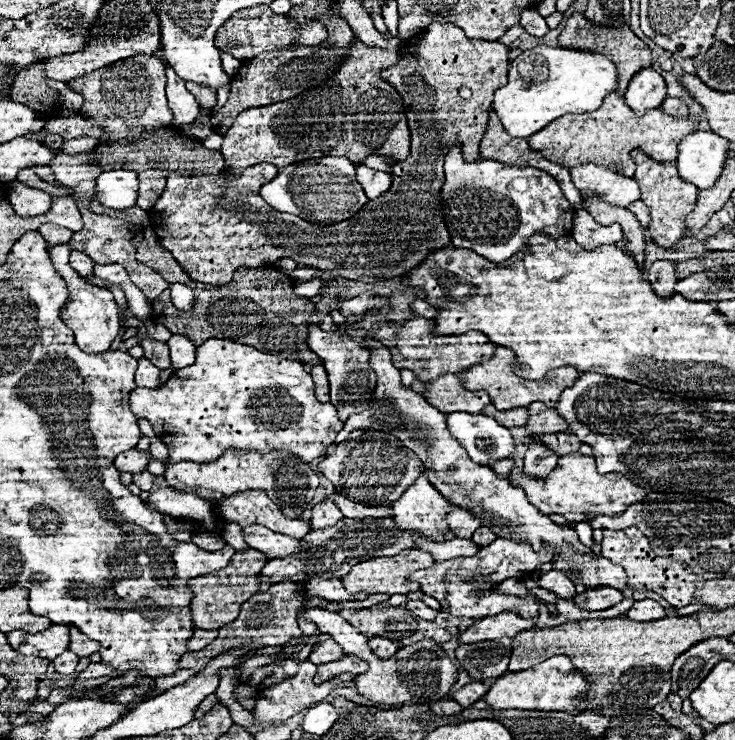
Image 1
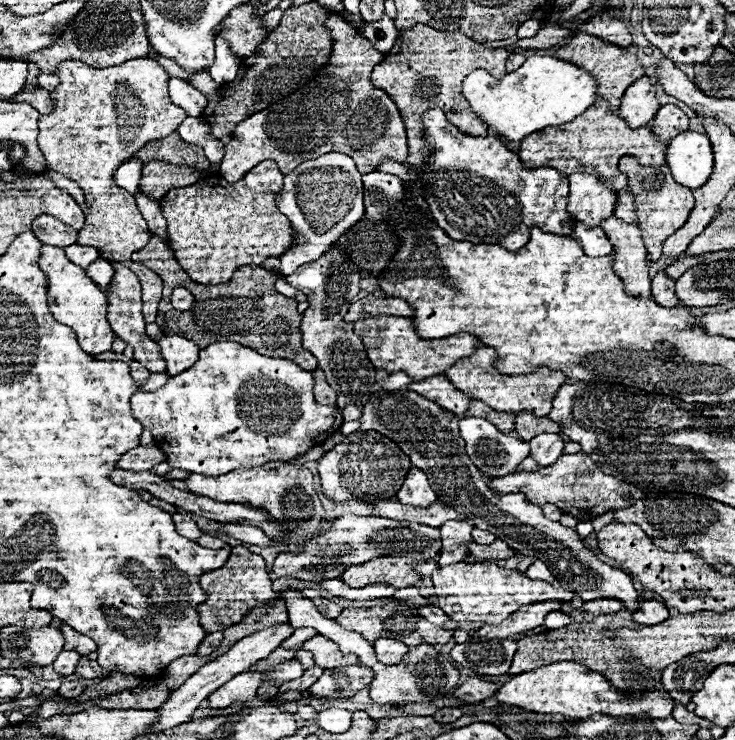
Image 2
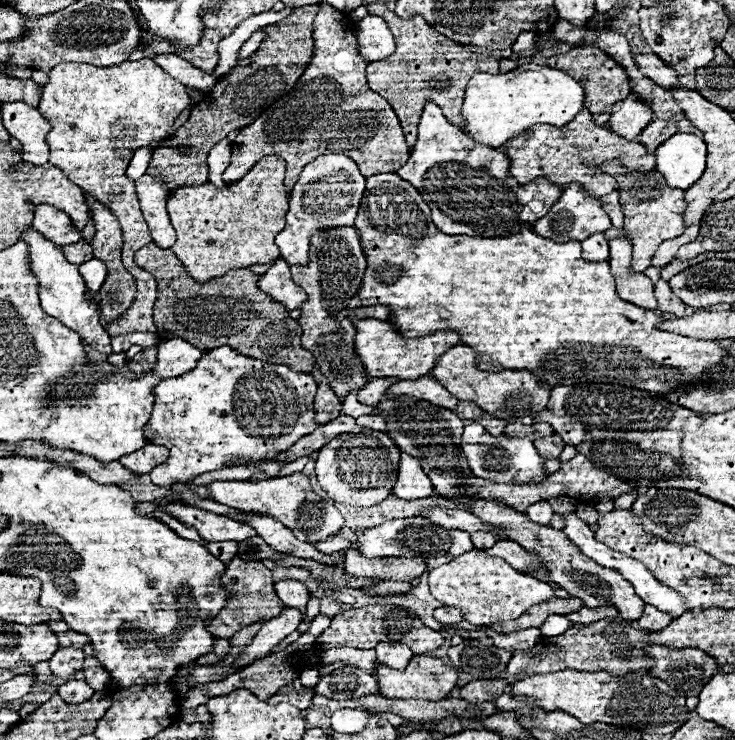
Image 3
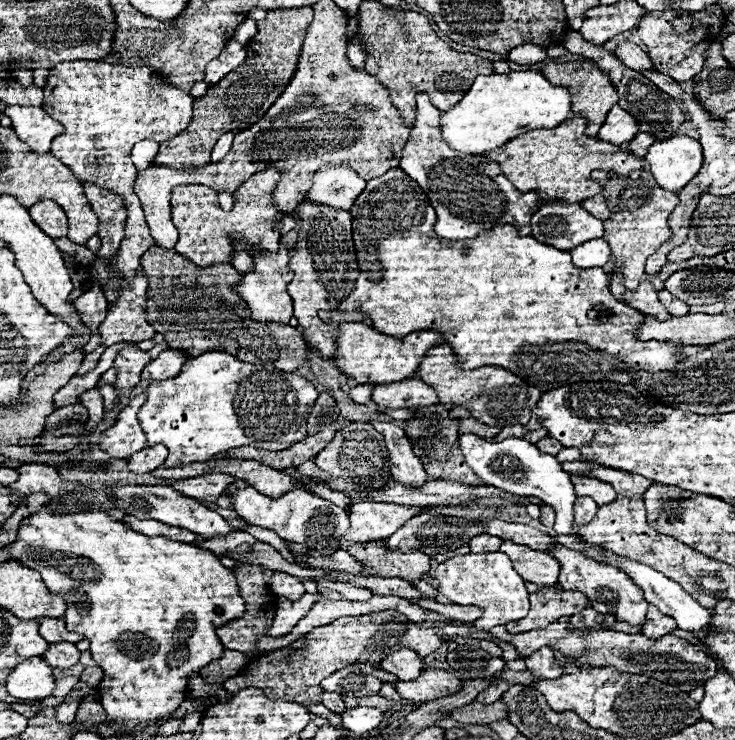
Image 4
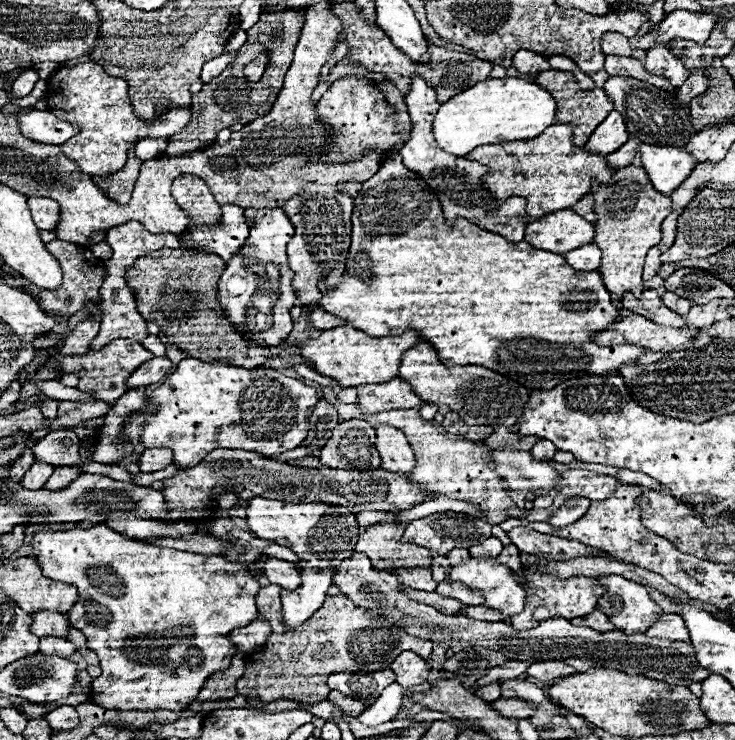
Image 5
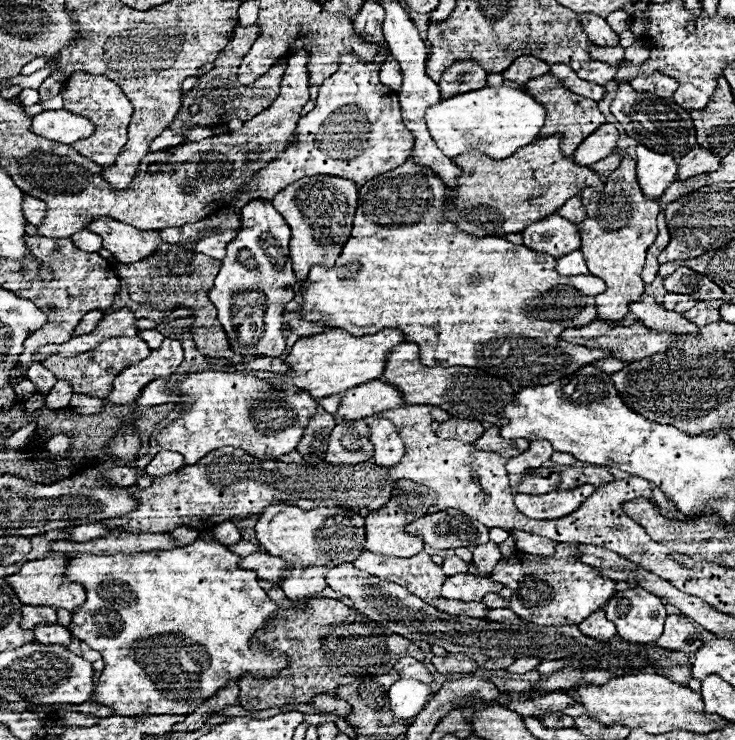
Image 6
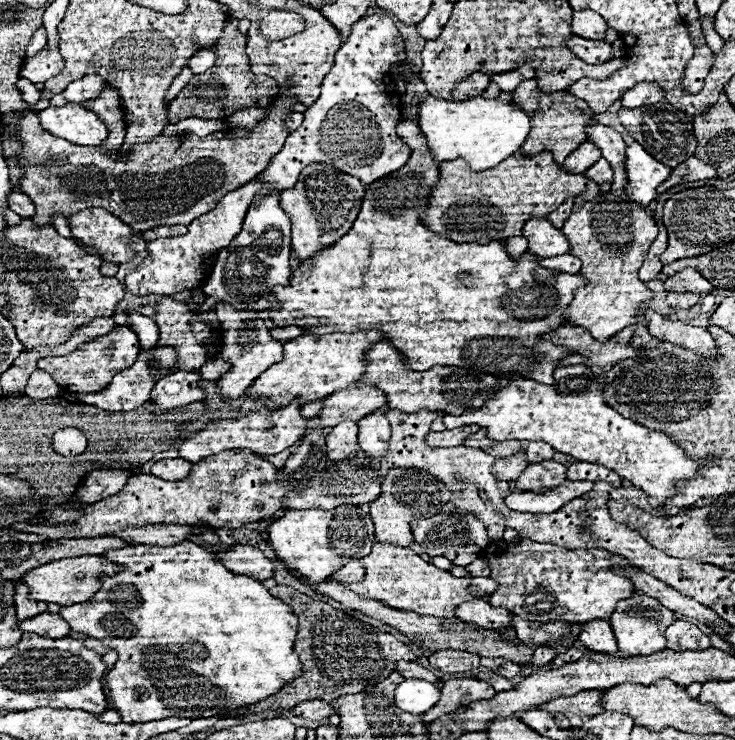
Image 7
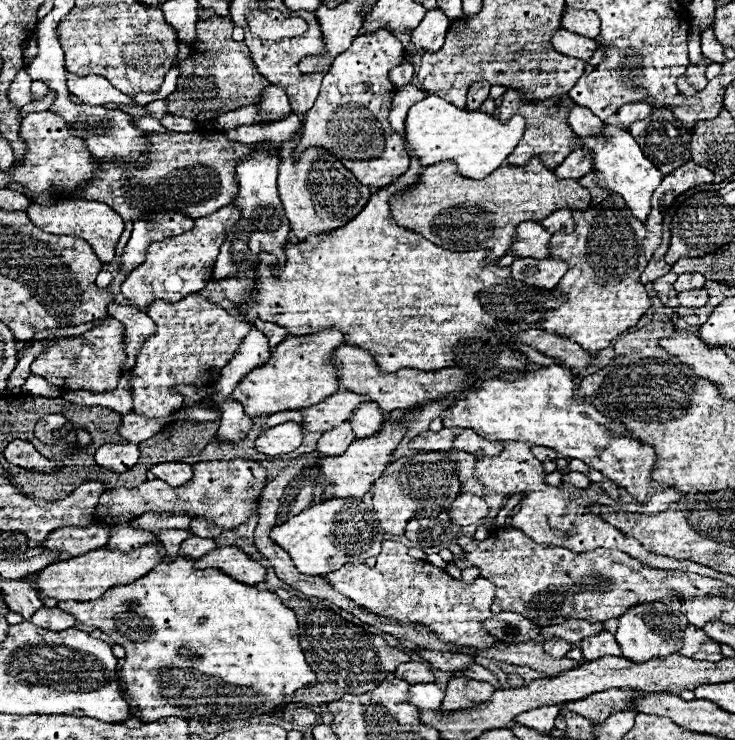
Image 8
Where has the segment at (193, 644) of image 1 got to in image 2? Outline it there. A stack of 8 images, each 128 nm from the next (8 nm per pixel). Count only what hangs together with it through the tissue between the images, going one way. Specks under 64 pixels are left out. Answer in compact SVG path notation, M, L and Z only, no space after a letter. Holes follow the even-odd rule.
M212 632L212 634L208 634L208 636L204 638L204 642L198 646L198 652L196 652L196 654L200 654L200 656L210 656L210 654L220 646L220 642L222 642L222 632Z

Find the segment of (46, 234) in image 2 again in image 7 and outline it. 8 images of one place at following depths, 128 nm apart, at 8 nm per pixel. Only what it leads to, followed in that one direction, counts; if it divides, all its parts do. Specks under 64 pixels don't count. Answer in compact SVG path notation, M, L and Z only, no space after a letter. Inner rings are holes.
M12 190L8 196L8 204L10 208L20 214L20 216L34 216L34 202L30 200L28 194L20 192L20 190Z

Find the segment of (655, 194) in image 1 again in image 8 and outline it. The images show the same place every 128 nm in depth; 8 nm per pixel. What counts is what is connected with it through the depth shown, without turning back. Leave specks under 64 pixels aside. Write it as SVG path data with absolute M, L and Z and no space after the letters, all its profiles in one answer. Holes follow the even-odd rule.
M578 104L572 106L572 110L568 114L568 124L580 138L598 136L598 134L602 134L602 126L604 126L604 122L598 116L594 116L590 110L586 110L584 106L578 106ZM618 196L606 198L600 204L600 208L574 212L574 222L576 228L572 234L554 234L550 240L550 258L564 260L570 266L570 270L562 276L562 280L552 292L554 296L556 294L568 296L568 300L554 310L546 310L542 320L538 322L538 328L550 334L564 336L572 342L578 342L582 350L586 350L590 356L596 356L600 350L608 348L610 342L616 340L616 336L636 326L638 320L650 308L650 298L644 290L644 284L640 284L640 274L646 268L646 258L642 252L642 240L646 236L646 228L630 214L630 210L626 210L622 198Z

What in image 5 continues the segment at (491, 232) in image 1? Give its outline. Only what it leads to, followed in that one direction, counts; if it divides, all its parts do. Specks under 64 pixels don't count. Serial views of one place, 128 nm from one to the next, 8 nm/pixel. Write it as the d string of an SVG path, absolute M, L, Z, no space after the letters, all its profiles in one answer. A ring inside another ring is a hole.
M412 76L410 80L412 80L410 82L410 92L404 96L404 102L406 102L410 118L412 118L412 138L400 150L400 154L404 158L404 164L410 170L422 174L422 178L436 190L438 200L442 202L442 208L446 212L448 222L454 222L458 216L462 216L466 220L472 220L480 228L498 232L498 234L502 234L504 238L510 238L510 240L512 240L512 230L518 230L518 232L522 230L524 232L526 200L522 200L520 196L512 196L504 204L496 204L490 198L488 190L482 188L482 176L488 174L488 168L474 162L474 160L452 156L436 144L436 140L432 136L432 120L434 120L434 114L438 112L438 106L440 106L438 100L436 100L436 90L420 76Z

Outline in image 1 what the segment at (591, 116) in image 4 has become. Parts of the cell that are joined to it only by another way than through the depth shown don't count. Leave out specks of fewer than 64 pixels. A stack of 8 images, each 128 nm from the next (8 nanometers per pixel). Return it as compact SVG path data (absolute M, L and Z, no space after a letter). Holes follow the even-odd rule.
M574 14L572 18L568 18L566 28L562 30L558 44L562 48L570 48L570 50L590 50L590 52L598 52L598 54L606 54L618 72L618 82L616 82L616 92L622 96L626 92L628 82L632 80L632 76L644 68L648 68L652 64L652 56L648 46L630 30L630 28L606 28L606 26L594 26L592 22L588 22L582 14Z

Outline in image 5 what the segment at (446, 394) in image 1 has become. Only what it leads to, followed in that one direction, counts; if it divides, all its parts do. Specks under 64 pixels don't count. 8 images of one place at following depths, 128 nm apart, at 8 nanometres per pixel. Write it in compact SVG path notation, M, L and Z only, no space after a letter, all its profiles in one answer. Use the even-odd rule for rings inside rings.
M394 378L394 382L382 382L380 386L358 386L358 406L364 414L378 414L386 410L408 410L422 406L420 398L412 392L410 384Z

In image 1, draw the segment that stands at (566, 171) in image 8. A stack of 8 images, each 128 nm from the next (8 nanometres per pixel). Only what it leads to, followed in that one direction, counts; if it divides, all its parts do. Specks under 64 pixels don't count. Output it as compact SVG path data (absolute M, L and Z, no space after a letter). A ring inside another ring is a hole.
M644 68L630 80L624 98L626 98L626 104L632 108L632 112L636 116L642 116L664 102L666 98L664 78L656 70Z

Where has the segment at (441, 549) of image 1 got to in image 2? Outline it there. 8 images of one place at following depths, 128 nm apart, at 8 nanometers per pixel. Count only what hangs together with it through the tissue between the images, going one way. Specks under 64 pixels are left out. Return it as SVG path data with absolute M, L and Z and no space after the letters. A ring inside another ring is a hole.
M496 540L490 546L482 546L482 544L470 542L468 544L468 554L476 556L480 560L508 560L508 558L514 556L514 550L502 540Z

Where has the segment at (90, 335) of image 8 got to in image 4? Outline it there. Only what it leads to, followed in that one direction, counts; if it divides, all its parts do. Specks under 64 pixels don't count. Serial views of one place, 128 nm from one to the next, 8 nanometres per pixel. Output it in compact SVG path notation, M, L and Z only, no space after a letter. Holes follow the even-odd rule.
M128 342L126 348L122 348L114 360L114 368L116 368L116 396L130 396L132 388L140 382L140 372L142 366L146 366L146 362L150 362L152 358L148 356L148 352L142 352L138 348L138 344Z

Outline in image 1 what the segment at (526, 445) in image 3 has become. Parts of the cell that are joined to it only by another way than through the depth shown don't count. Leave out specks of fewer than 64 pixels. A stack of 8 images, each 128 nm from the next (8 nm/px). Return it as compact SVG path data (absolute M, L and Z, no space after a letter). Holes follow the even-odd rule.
M448 414L448 428L452 436L462 442L468 456L482 466L492 466L496 460L512 458L516 452L516 440L510 430L490 416Z

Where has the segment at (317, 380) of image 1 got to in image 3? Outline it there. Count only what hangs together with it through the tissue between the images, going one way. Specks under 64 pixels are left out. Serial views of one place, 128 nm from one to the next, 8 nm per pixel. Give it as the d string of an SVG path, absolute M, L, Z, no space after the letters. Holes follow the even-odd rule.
M320 384L318 386L318 394L316 394L316 400L314 400L314 418L318 424L324 424L324 422L330 422L334 418L338 418L342 410L342 402L340 398L332 392L330 386L326 384Z

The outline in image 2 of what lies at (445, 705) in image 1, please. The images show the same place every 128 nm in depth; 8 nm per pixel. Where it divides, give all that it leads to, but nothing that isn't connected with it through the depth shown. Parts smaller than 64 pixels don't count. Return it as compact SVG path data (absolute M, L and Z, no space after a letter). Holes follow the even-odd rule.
M440 708L440 710L434 714L436 722L440 722L440 724L452 724L452 722L456 722L460 716L462 716L462 710L460 710L460 708Z

